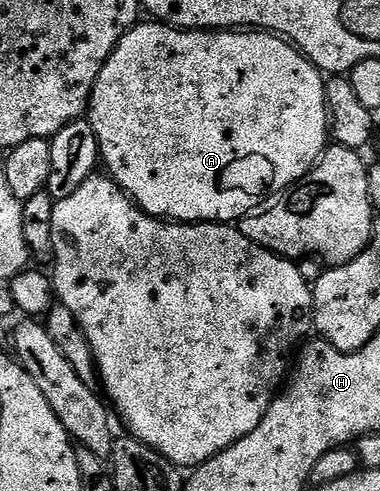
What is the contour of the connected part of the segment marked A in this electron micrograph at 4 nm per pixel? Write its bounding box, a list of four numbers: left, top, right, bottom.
[86,20,330,224]

